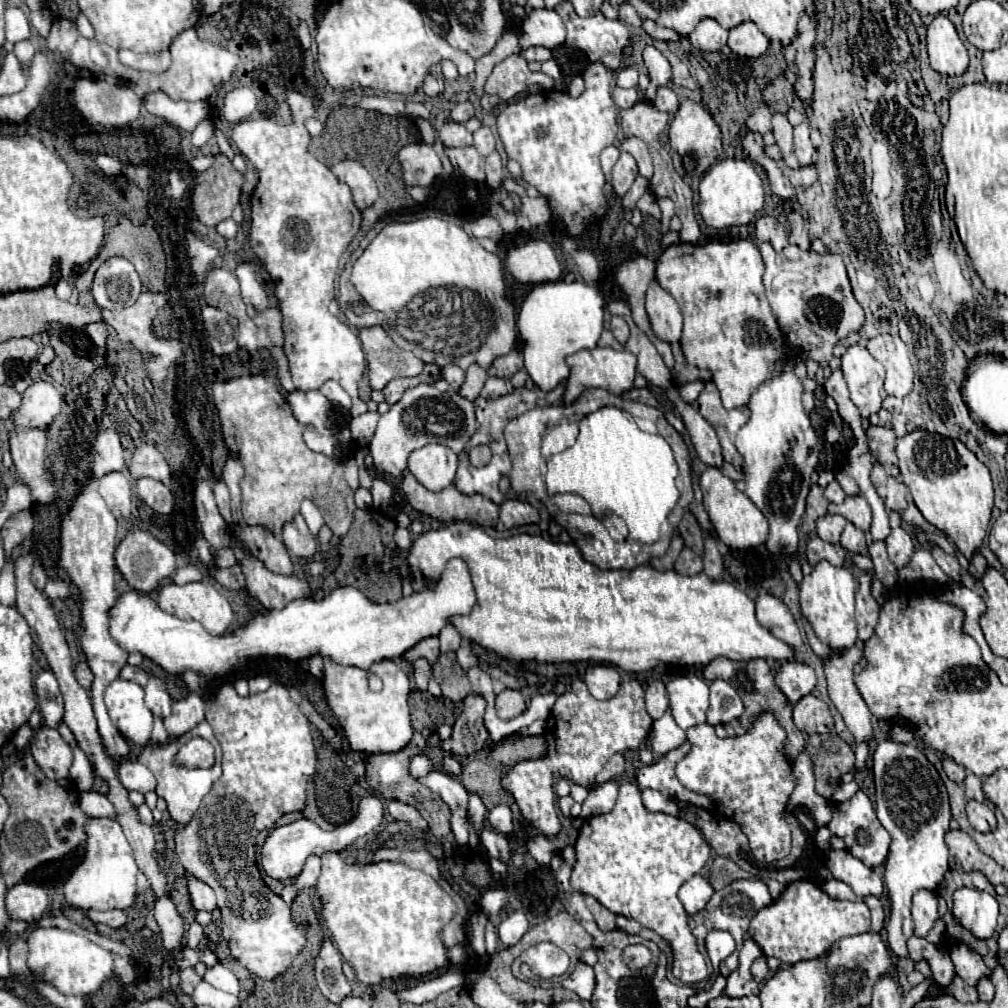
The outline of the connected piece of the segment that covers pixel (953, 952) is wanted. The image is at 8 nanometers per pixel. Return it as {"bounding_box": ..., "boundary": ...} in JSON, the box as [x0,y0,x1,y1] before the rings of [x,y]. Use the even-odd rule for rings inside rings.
{"bounding_box":[950,944,992,986],"boundary":[[[958,944],[954,948],[950,948],[950,958],[954,962],[954,970],[956,974],[964,980],[964,982],[970,982],[970,986],[976,986],[976,982],[982,978],[982,976],[990,976],[992,970],[984,964],[982,956],[974,954],[968,946],[964,944]]]}

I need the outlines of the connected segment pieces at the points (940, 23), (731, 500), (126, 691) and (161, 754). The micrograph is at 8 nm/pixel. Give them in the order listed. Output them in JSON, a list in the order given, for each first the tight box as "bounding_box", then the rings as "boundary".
[{"bounding_box":[926,14,968,76],"boundary":[[[938,14],[932,24],[928,26],[926,46],[930,56],[930,66],[946,76],[960,76],[968,68],[968,52],[954,24],[944,16]]]},{"bounding_box":[700,466,768,548],"boundary":[[[710,466],[700,476],[700,488],[704,494],[704,508],[710,516],[710,522],[718,534],[718,538],[730,548],[754,548],[766,542],[768,538],[768,522],[764,514],[754,506],[754,502],[740,492],[734,482],[724,476],[718,468]]]},{"bounding_box":[104,678,152,746],"boundary":[[[118,678],[110,682],[104,700],[108,714],[120,734],[136,746],[146,746],[152,732],[152,714],[144,704],[142,686]]]},{"bounding_box":[138,726,222,824],"boundary":[[[204,726],[204,736],[206,736],[206,740],[210,740],[210,742],[214,744],[214,750],[216,750],[214,766],[210,766],[210,768],[186,768],[186,766],[178,766],[178,764],[174,762],[174,758],[176,758],[176,754],[178,754],[178,748],[182,746],[182,742],[180,742],[178,738],[172,740],[172,742],[166,742],[166,744],[158,744],[158,746],[152,746],[152,744],[150,744],[150,746],[146,746],[146,748],[142,750],[142,754],[138,756],[138,760],[140,760],[146,768],[150,768],[152,774],[156,776],[156,780],[158,780],[156,794],[166,800],[168,812],[170,812],[170,816],[172,816],[178,824],[186,824],[186,822],[194,816],[194,812],[196,812],[198,806],[200,806],[200,800],[208,794],[210,786],[212,786],[212,784],[220,778],[220,774],[222,774],[222,768],[220,768],[222,752],[220,752],[218,740],[214,738],[210,726]]]}]

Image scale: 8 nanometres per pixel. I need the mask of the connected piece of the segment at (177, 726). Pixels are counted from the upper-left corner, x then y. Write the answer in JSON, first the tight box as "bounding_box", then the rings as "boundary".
{"bounding_box":[164,694,206,736],"boundary":[[[190,694],[172,704],[172,714],[170,718],[164,720],[164,724],[170,736],[182,736],[196,724],[200,724],[204,720],[204,714],[206,714],[204,698],[200,694]]]}

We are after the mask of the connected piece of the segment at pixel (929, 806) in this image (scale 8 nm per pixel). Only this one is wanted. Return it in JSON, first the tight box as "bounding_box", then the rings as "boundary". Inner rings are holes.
{"bounding_box":[872,740,952,958],"boundary":[[[882,740],[874,752],[872,772],[876,784],[876,814],[888,834],[892,834],[890,854],[884,868],[884,882],[890,890],[892,902],[892,914],[886,926],[886,942],[894,956],[906,958],[906,942],[912,936],[912,896],[922,888],[934,890],[948,870],[948,850],[944,844],[944,834],[952,818],[948,792],[936,768],[916,744]]]}

